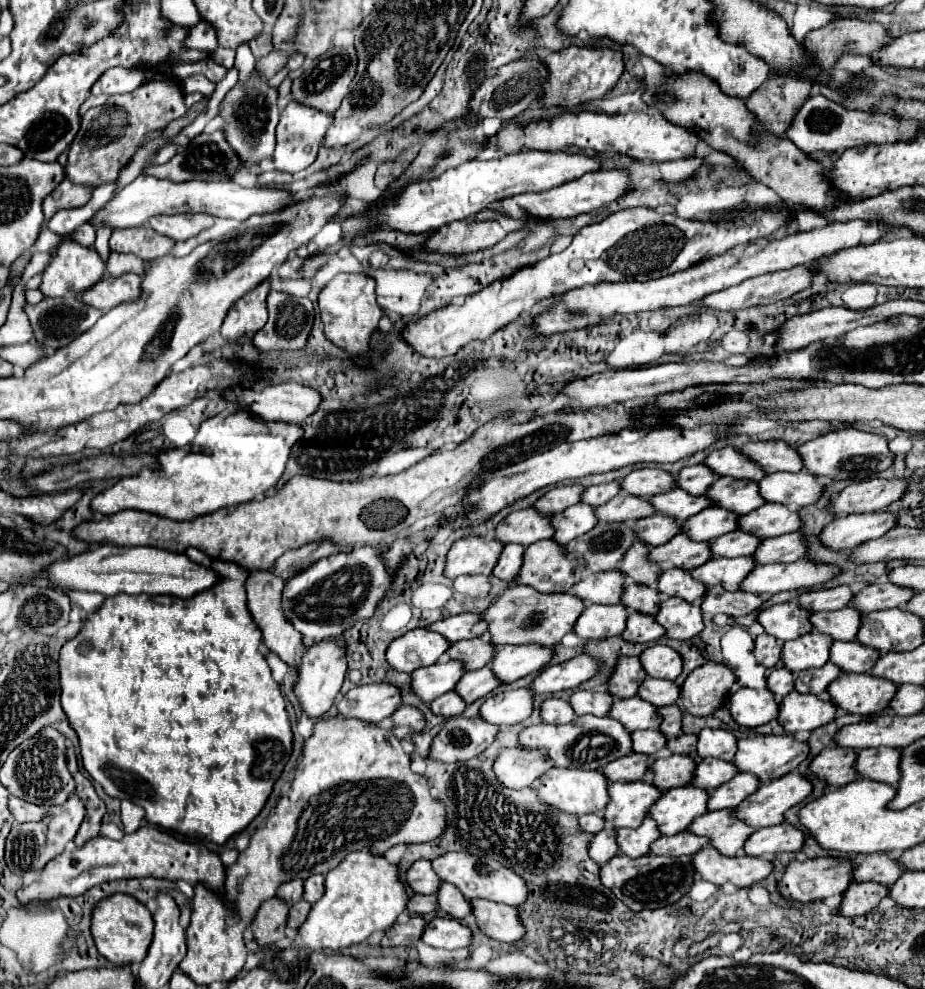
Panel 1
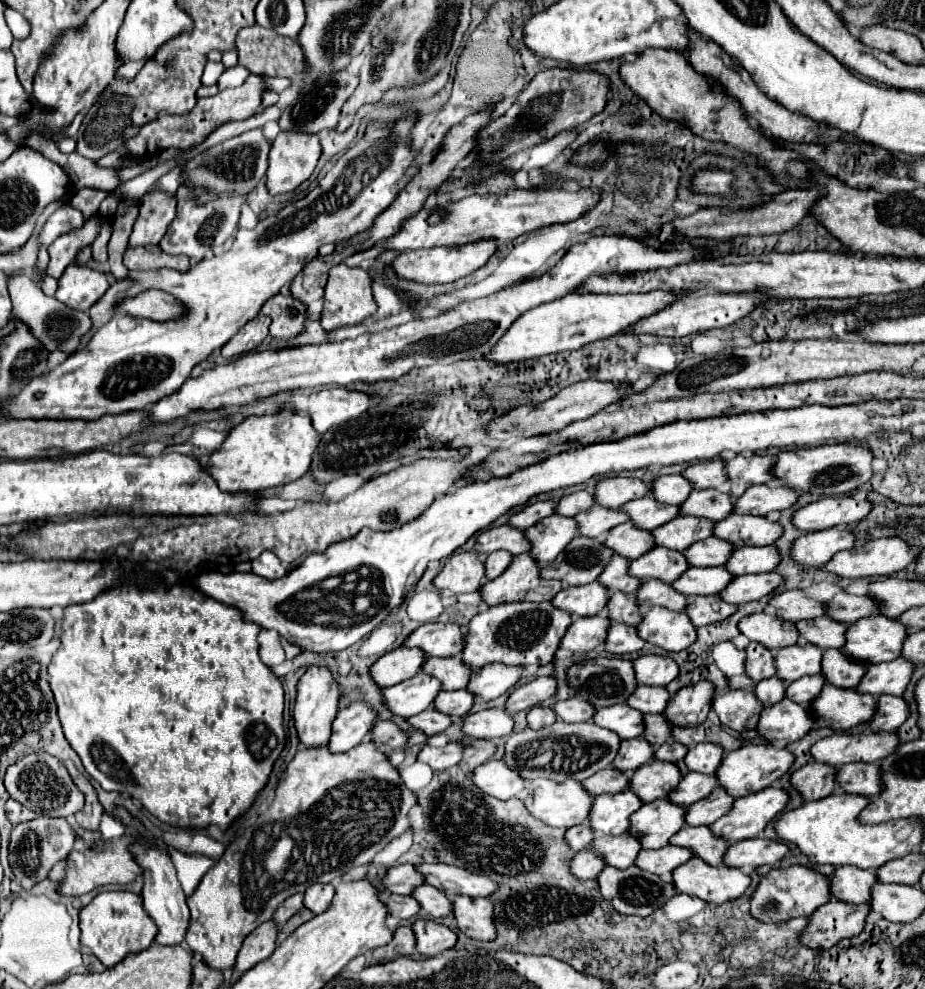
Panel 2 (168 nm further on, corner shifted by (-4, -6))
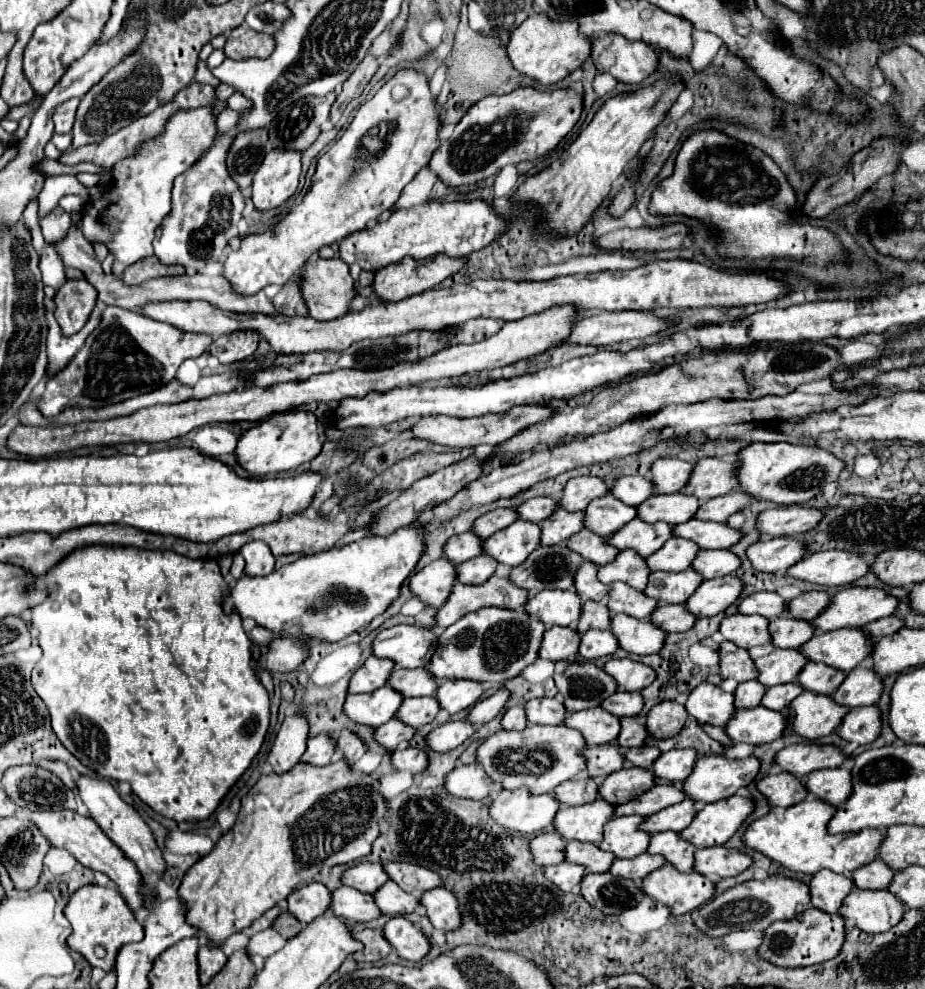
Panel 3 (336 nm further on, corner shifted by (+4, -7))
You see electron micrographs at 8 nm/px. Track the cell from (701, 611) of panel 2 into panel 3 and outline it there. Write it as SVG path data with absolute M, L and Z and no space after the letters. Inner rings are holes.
M660 604L654 614L650 616L650 620L660 626L666 632L686 632L694 626L694 622L698 620L696 616L692 616L684 604Z

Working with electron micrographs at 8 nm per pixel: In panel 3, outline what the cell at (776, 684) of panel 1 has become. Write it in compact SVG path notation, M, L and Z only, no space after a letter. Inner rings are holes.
M758 680L742 682L742 684L738 684L738 688L734 692L734 696L736 696L734 706L736 708L756 708L762 704L764 694L766 694L766 688Z

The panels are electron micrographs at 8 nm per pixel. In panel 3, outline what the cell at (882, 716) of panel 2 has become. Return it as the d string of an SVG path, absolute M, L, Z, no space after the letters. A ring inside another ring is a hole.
M876 704L858 706L858 710L850 710L838 728L838 734L852 744L870 744L882 732L882 716Z

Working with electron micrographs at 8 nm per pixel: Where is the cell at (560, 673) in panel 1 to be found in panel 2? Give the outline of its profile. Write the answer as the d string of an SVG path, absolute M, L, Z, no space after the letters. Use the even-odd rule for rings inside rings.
M536 677L534 681L516 687L508 695L508 699L504 703L504 709L506 709L506 713L532 709L534 705L538 705L538 701L544 701L544 699L552 697L554 691L556 691L556 681L552 677Z

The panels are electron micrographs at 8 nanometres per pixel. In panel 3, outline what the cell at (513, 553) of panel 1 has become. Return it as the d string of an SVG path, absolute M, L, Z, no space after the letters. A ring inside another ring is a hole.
M482 554L458 566L458 580L464 584L482 584L494 574L496 566L498 562L494 562L494 558L490 558L488 554Z

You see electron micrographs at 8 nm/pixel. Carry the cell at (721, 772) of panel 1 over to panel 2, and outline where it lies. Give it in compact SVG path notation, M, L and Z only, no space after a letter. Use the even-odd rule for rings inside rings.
M688 773L680 779L678 787L668 793L668 801L674 805L692 805L694 801L700 801L702 797L708 797L712 789L716 787L714 775L700 775L700 773Z

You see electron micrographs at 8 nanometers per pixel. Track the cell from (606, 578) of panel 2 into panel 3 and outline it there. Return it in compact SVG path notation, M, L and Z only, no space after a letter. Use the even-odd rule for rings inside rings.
M582 562L578 574L574 576L574 588L584 600L596 600L596 602L606 602L610 588L602 582L598 582L598 566L594 562Z

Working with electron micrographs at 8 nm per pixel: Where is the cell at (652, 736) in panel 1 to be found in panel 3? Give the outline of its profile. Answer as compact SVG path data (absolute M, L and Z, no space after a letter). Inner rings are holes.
M616 744L588 746L586 760L588 760L588 774L592 778L604 778L604 776L610 776L612 772L624 768L622 748Z

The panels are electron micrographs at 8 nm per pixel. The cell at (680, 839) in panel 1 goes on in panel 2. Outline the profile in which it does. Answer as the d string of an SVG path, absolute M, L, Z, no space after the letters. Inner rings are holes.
M666 845L662 849L656 851L640 851L634 865L640 867L642 871L654 873L654 875L668 875L674 871L674 867L686 863L690 859L690 851L682 849L682 847L674 847L674 845Z

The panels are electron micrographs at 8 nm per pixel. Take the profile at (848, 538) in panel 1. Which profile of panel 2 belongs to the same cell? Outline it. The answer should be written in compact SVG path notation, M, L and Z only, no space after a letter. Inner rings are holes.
M844 527L812 531L798 537L790 547L790 559L804 567L820 567L842 549L854 545L854 535Z

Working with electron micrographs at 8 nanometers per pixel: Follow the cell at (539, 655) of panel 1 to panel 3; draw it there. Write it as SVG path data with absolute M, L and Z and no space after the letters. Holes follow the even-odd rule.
M444 680L436 692L436 698L440 702L440 706L450 712L456 714L460 710L466 710L470 706L474 706L480 696L484 694L484 686L482 682L466 682L466 680Z

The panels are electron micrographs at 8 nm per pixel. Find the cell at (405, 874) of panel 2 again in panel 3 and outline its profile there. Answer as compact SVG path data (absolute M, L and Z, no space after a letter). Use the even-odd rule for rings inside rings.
M364 862L364 864L356 864L356 866L348 868L342 878L342 882L346 886L352 886L360 892L370 892L370 894L374 894L374 890L378 890L378 886L384 886L386 880L390 880L390 876L386 874L384 866L372 864L372 862Z

